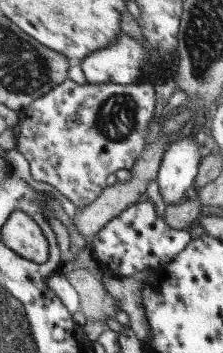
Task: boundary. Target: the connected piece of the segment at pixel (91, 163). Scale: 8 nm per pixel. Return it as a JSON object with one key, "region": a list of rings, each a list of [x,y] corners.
{"region":[[[66,79],[50,89],[45,97],[22,108],[18,113],[16,149],[28,161],[31,177],[35,181],[50,184],[60,195],[71,201],[74,207],[86,207],[101,195],[106,175],[120,169],[130,170],[135,165],[144,149],[147,125],[153,118],[154,105],[152,82],[144,81],[132,85],[117,85],[112,82],[77,85],[77,82]]]}

